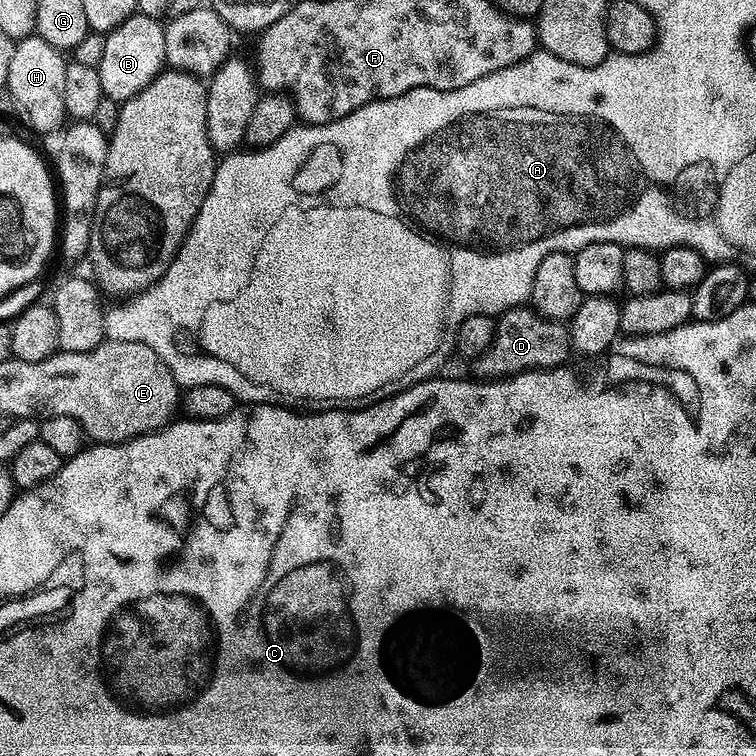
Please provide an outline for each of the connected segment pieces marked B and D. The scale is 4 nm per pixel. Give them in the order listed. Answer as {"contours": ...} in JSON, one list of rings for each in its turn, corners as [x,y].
{"contours":[[[[136,11],[122,26],[106,35],[106,50],[102,54],[102,62],[98,68],[98,78],[102,82],[102,90],[109,101],[123,102],[134,98],[145,88],[155,76],[165,71],[166,34],[164,24],[154,18],[146,18],[146,14]]],[[[521,306],[511,308],[499,313],[495,317],[496,333],[494,342],[475,360],[471,361],[471,375],[481,382],[489,380],[502,380],[506,376],[517,376],[523,372],[541,372],[547,368],[559,368],[569,363],[568,356],[573,355],[572,342],[568,339],[567,327],[559,320],[548,320],[544,316],[536,313],[536,309],[531,306]]]]}

